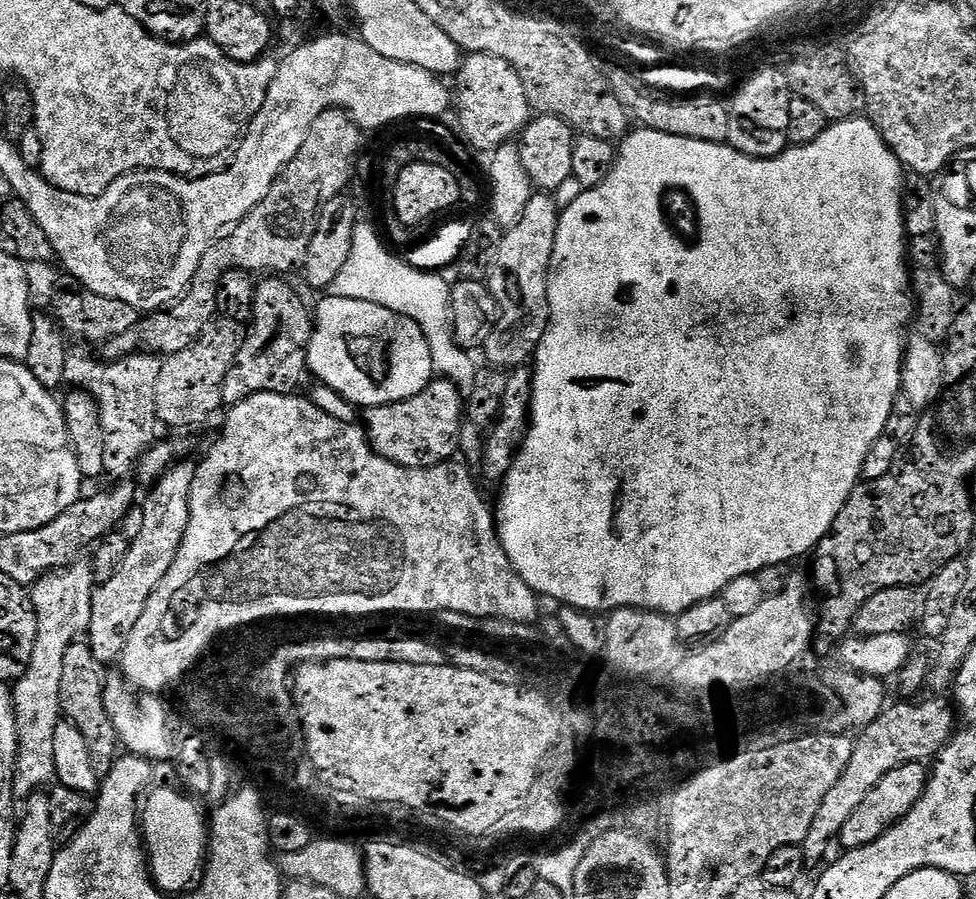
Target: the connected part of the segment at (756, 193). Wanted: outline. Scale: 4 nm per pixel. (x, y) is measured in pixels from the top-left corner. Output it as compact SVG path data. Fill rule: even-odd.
M857 118L857 119L854 119L854 120L838 120L838 121L835 121L835 122L832 122L832 123L829 123L829 125L828 125L828 128L827 128L827 129L826 129L826 131L825 131L825 132L823 132L823 134L822 134L822 135L820 135L820 137L818 137L818 138L817 138L817 140L815 140L815 141L814 141L814 142L810 142L810 143L809 143L809 144L807 144L807 145L806 145L806 146L802 146L802 147L801 147L801 148L797 148L797 147L795 147L795 146L789 146L789 147L787 147L787 148L785 148L785 149L784 149L784 151L783 151L783 152L781 152L781 153L780 153L780 155L779 155L779 156L771 156L771 157L770 157L770 158L769 158L769 160L757 160L757 159L756 159L756 157L754 157L754 156L747 156L747 155L746 155L746 154L742 154L742 153L741 153L741 152L739 152L739 151L738 151L738 150L737 150L737 149L736 149L736 148L734 148L734 147L732 147L732 145L731 145L731 144L729 144L729 143L727 143L727 142L725 142L725 143L723 143L723 144L711 144L711 143L710 143L710 142L702 142L702 141L701 141L701 140L691 140L691 139L690 139L690 138L678 138L678 137L677 137L677 136L671 136L671 135L670 135L670 134L662 134L662 133L661 133L661 132L655 132L655 131L654 131L654 130L650 130L650 129L649 129L649 128L645 128L645 127L643 127L643 126L640 126L640 127L637 127L637 128L636 128L636 129L635 129L635 130L632 130L632 131L629 131L629 133L628 133L628 135L627 135L627 136L625 136L625 137L624 137L624 139L623 139L623 140L621 140L621 141L619 141L619 144L618 144L618 151L617 151L617 154L616 154L616 165L615 165L615 166L614 166L614 170L613 170L613 171L612 171L612 173L611 173L611 174L610 174L610 178L606 178L606 182L602 182L602 186L598 186L598 187L597 187L597 188L589 188L589 189L587 189L587 190L586 190L586 191L585 191L585 192L584 192L584 193L583 193L583 194L582 194L582 196L581 196L581 197L580 197L580 198L577 198L577 199L575 199L575 201L574 201L574 204L573 204L573 205L572 205L572 206L570 206L570 207L569 207L569 208L566 208L566 209L563 209L563 211L561 211L561 214L560 214L560 221L559 221L559 222L558 222L558 234L557 234L557 235L556 235L556 241L555 241L555 242L554 242L554 254L553 254L553 255L552 255L552 270L551 270L551 273L550 273L550 275L549 275L549 278L548 278L548 311L549 311L549 314L548 314L548 325L547 325L547 326L546 326L546 334L542 334L542 342L541 342L541 343L540 343L540 345L538 345L538 346L537 346L537 348L536 348L536 355L535 355L535 357L534 357L534 367L533 367L533 368L532 368L532 410L531 410L531 413L530 413L530 423L529 423L529 426L528 426L528 434L527 434L527 436L525 436L525 437L524 437L524 443L523 443L523 445L522 445L522 447L521 447L521 449L520 449L520 451L519 451L519 452L517 452L517 453L516 453L516 461L515 461L515 462L514 462L514 463L512 463L512 468L511 468L511 469L510 469L510 470L509 470L509 472L508 472L508 475L507 475L507 476L505 476L505 477L504 477L504 479L503 479L503 481L502 481L502 487L504 487L504 489L502 489L502 490L501 490L501 492L500 492L500 505L498 505L498 506L497 506L497 505L495 505L495 508L494 508L494 515L495 515L495 518L496 518L496 522L497 522L497 525L498 525L498 531L499 531L499 534L500 534L500 541L501 541L501 542L502 542L502 546L503 546L503 547L504 547L504 549L505 549L505 550L506 550L506 554L507 554L507 555L508 555L508 557L509 557L509 558L510 558L510 562L511 562L511 563L512 563L512 565L513 565L513 566L514 566L514 570L515 570L515 571L516 571L516 572L517 572L517 573L518 573L518 574L519 574L519 575L520 575L520 577L521 577L521 578L522 578L522 582L526 582L526 586L530 586L530 587L531 587L531 588L532 588L532 590L533 590L533 592L535 592L535 593L537 593L537 594L539 594L539 595L540 595L540 596L541 596L541 597L544 597L544 596L549 596L549 598L550 598L550 599L552 599L552 600L557 600L557 602L558 602L558 603L557 603L557 605L560 605L560 606L567 606L567 607L570 607L570 608L576 608L576 609L580 609L580 610L582 610L582 611L584 611L584 612L590 612L590 613L599 613L599 614L607 614L607 613L610 613L610 612L614 612L614 611L616 611L616 609L618 609L618 608L641 608L641 609L642 609L642 610L646 610L646 611L647 611L647 612L660 612L660 613L661 613L661 614L663 614L663 615L664 615L664 616L666 616L666 617L669 617L669 618L675 618L675 617L677 617L677 616L681 616L681 614L682 614L682 613L683 613L683 612L685 612L685 611L686 611L686 610L690 610L690 606L694 606L694 605L695 605L695 604L697 604L697 603L698 603L698 602L706 602L706 601L707 601L707 600L714 600L714 599L717 599L717 597L719 597L719 595L720 595L720 593L721 593L721 592L723 592L723 590L724 590L724 588L725 588L725 587L726 587L726 586L730 586L730 582L734 582L734 578L742 578L742 577L743 577L743 576L755 576L755 575L756 575L756 573L757 573L757 572L761 572L761 571L762 571L762 570L763 570L763 569L764 569L764 568L765 568L765 567L766 567L766 566L774 566L774 565L775 565L775 564L788 564L788 563L789 563L789 562L793 562L793 561L792 561L792 560L796 560L796 559L798 559L798 558L799 558L799 556L804 556L804 555L806 555L806 556L805 556L805 557L807 557L807 556L808 556L808 555L809 555L809 553L811 553L811 552L812 552L812 551L813 551L813 550L814 550L814 549L816 549L816 548L817 548L817 546L819 546L819 544L820 544L820 543L821 543L821 542L822 542L822 538L823 538L823 537L824 537L824 535L826 535L826 533L827 533L827 532L828 532L828 531L829 531L829 530L831 530L831 529L832 529L832 527L833 527L833 526L834 526L834 518L838 518L838 514L839 514L839 513L840 513L840 511L841 511L841 510L842 510L842 506L846 506L846 502L847 502L847 501L848 501L848 499L849 499L849 498L850 498L850 494L851 494L851 493L852 493L852 491L854 491L854 490L855 490L855 488L856 488L856 486L857 486L857 484L859 484L859 483L861 483L861 480L862 480L862 477L861 477L861 474L860 474L860 471L861 471L861 470L862 470L862 462L866 462L866 454L870 454L870 446L874 446L874 442L878 442L878 438L879 438L879 437L880 437L880 436L882 436L882 435L885 435L885 433L886 433L886 422L887 422L887 421L888 421L888 419L889 419L889 418L890 418L890 410L891 410L891 409L892 409L892 407L893 407L893 406L894 406L894 402L895 402L895 401L896 401L896 399L897 399L897 398L898 398L898 397L900 397L900 396L901 396L901 394L902 394L902 385L901 385L901 382L900 382L900 373L901 373L901 372L903 372L903 371L904 371L904 354L905 354L905 351L906 351L906 341L907 341L907 340L908 340L908 339L909 339L909 336L910 336L910 331L909 331L909 332L908 332L908 323L910 323L910 325L911 325L911 324L912 324L912 323L913 323L913 320L914 320L914 317L915 317L915 316L916 316L916 315L917 315L917 300L916 300L916 297L915 297L915 296L914 296L914 295L913 295L913 273L912 273L912 272L911 272L911 271L910 271L910 257L909 257L909 254L908 254L908 241L907 241L907 239L906 239L906 237L905 237L905 235L904 235L904 206L905 206L905 203L906 203L906 169L905 169L905 167L904 167L904 165L903 165L903 164L901 164L901 163L900 163L900 160L899 160L899 159L898 159L898 158L897 158L897 157L896 157L896 156L895 156L895 155L894 155L894 153L892 153L892 151L891 151L891 150L890 150L890 146L886 146L886 142L885 142L885 141L884 141L884 139L883 139L883 138L882 138L882 134L878 134L878 130L877 130L877 129L876 129L876 127L874 127L874 125L873 125L873 124L872 124L872 121L871 121L871 120L869 120L869 119L867 119L867 118Z

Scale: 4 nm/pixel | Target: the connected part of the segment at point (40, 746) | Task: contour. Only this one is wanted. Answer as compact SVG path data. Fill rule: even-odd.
M88 562L67 564L65 568L54 570L31 585L32 605L38 618L38 638L34 642L34 654L30 657L26 674L22 674L22 678L15 681L11 689L18 726L18 754L12 779L17 801L27 801L28 797L47 789L56 780L54 730L58 730L58 722L62 718L62 666L66 659L66 650L70 650L70 646L87 633L92 593L96 587L92 566Z

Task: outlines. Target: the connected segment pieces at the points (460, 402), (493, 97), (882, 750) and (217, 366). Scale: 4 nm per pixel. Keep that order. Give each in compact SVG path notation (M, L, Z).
M433 378L414 398L367 409L363 416L368 441L380 455L403 468L433 468L449 463L459 453L466 396L454 381Z
M478 52L469 55L463 61L455 80L454 100L457 105L460 103L460 128L464 131L464 136L468 139L470 147L477 148L480 152L492 154L503 144L515 141L524 129L532 123L534 109L528 100L526 86L518 74L518 70L514 70L514 66L510 66L510 62L506 62L502 58L494 58L490 54Z
M944 698L932 699L936 700L924 700L921 704L918 704L919 702L896 702L893 708L885 707L880 716L869 725L859 729L852 745L850 762L846 762L846 770L842 770L842 778L838 778L838 782L834 782L833 788L826 793L826 798L822 798L822 806L818 806L818 814L814 814L814 822L810 822L810 830L802 845L805 861L820 860L831 850L832 844L834 848L842 826L846 826L846 818L850 818L850 814L858 810L858 805L865 800L866 794L870 794L870 790L874 790L874 786L882 782L882 778L886 778L890 770L898 770L898 766L907 764L924 764L939 757L941 748L952 739L957 731L958 712L949 701L948 705L946 701L940 700Z
M220 318L204 331L189 348L167 357L158 378L158 414L160 421L169 429L192 428L204 424L224 404L224 383L230 366L242 350L246 328L227 318Z

